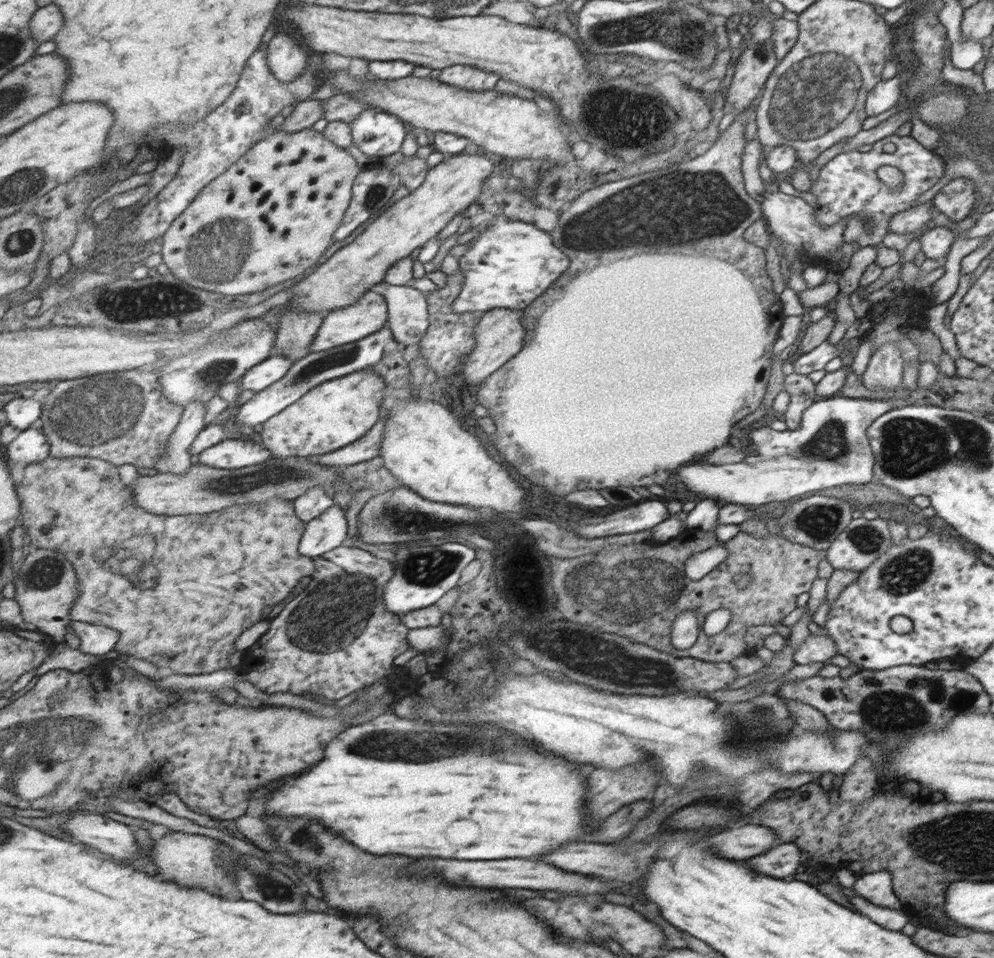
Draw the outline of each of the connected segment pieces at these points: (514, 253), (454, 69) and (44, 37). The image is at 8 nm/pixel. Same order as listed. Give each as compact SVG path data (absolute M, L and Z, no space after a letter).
M503 215L488 216L490 224L487 229L479 231L477 239L463 256L457 258L459 271L464 274L463 288L457 300L452 304L457 314L491 309L524 310L533 302L565 268L568 256L552 242L551 235L536 227L532 222L507 221Z
M454 64L449 68L445 67L438 78L463 90L491 90L500 75L479 70L475 66Z
M57 3L38 7L30 22L33 38L40 43L53 41L64 27L65 21L64 12Z

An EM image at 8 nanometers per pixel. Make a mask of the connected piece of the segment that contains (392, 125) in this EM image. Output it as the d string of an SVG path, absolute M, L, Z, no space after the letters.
M377 108L362 112L350 126L353 145L365 155L377 158L400 152L408 132L397 115Z

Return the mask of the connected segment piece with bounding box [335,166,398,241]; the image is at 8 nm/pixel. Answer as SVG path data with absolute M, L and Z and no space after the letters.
M383 166L362 170L353 188L352 204L336 232L335 240L345 240L371 216L381 212L391 202L391 196L396 194L397 184L393 168Z

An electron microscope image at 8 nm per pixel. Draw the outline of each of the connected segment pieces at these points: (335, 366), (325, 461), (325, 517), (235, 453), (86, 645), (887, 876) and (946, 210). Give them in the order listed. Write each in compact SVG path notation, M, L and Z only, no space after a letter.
M389 324L377 333L370 334L368 337L357 342L344 344L343 346L336 346L331 350L323 352L311 352L305 358L299 359L295 362L290 371L279 382L273 383L269 388L263 392L255 393L255 395L248 400L243 406L240 406L238 414L236 415L236 428L245 424L245 426L257 426L257 424L264 424L276 414L283 413L285 409L292 406L295 402L313 390L316 386L324 382L347 376L348 374L356 373L357 371L369 370L374 364L380 362L385 352L387 342L394 336L394 332L390 329Z
M383 414L380 421L359 441L335 452L317 456L316 463L330 467L353 466L377 458L382 452L388 418Z
M333 505L321 516L306 523L306 526L300 542L300 553L305 557L310 556L313 559L321 556L341 546L343 540L347 538L345 510L338 505Z
M225 439L197 456L200 464L213 468L235 470L239 467L268 464L276 458L262 443L253 440Z
M72 622L71 628L75 630L75 635L81 642L79 650L96 656L109 654L121 638L121 634L117 630L101 624Z
M888 870L862 874L855 880L853 888L857 894L861 894L861 898L865 898L877 906L905 911L903 904L892 890L891 874Z
M956 177L949 180L945 186L933 196L933 206L937 211L947 216L949 220L960 221L967 216L973 202L972 180Z

